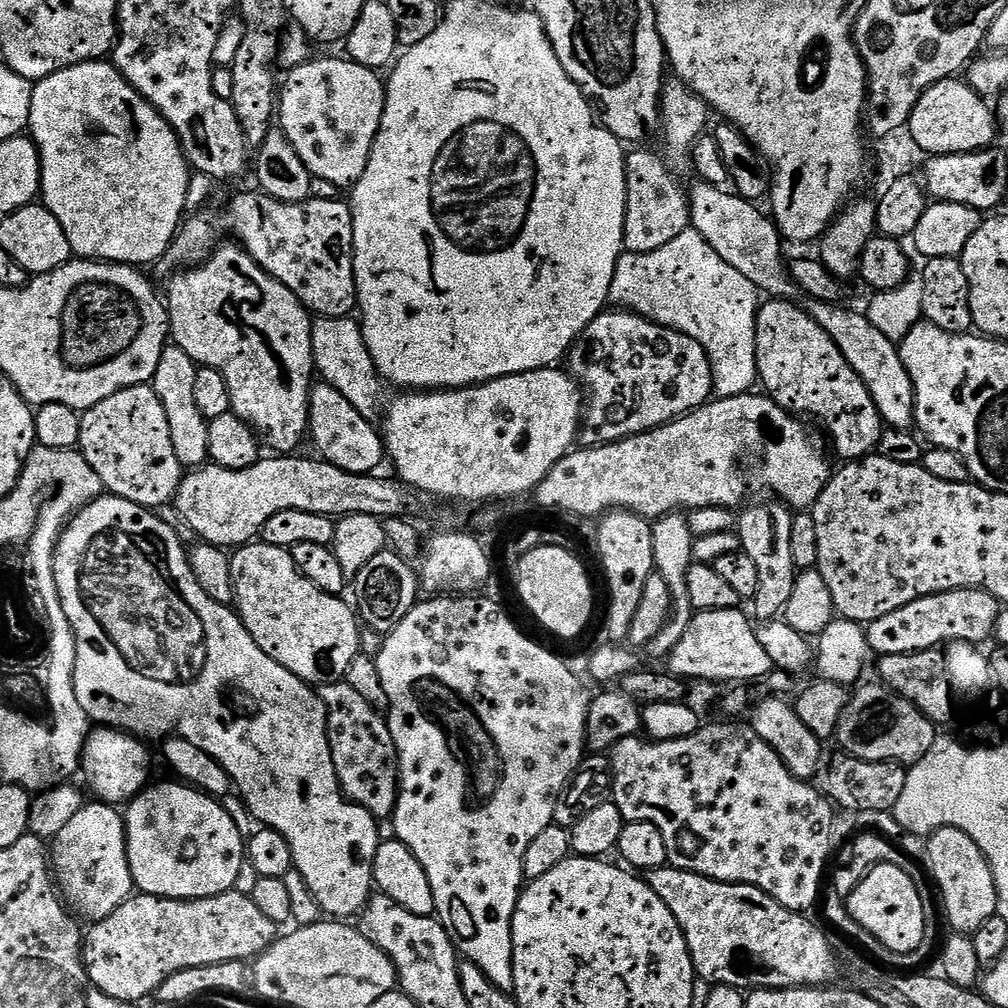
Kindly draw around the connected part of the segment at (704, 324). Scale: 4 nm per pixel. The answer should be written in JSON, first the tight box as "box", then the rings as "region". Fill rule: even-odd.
{"box":[608,230,761,397],"region":[[[694,230],[683,232],[674,238],[674,242],[666,242],[662,250],[650,250],[650,254],[624,252],[616,263],[608,298],[617,309],[637,312],[639,316],[645,316],[663,328],[673,328],[676,332],[694,338],[712,364],[712,386],[717,397],[747,396],[755,389],[752,387],[757,387],[756,314],[760,311],[761,297],[750,278],[738,274],[730,262],[722,262],[714,246],[710,246],[702,234]]]}

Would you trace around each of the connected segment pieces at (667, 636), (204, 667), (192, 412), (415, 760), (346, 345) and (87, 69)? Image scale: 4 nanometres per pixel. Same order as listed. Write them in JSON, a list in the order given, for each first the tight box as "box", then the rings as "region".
[{"box":[642,512,696,664],"region":[[[680,512],[659,517],[653,523],[652,537],[654,538],[655,571],[657,575],[666,579],[672,600],[672,615],[669,620],[664,624],[662,630],[642,649],[643,655],[646,654],[650,660],[648,662],[655,664],[654,662],[663,663],[668,655],[673,652],[689,628],[689,622],[695,616],[696,611],[690,602],[689,590],[686,588],[686,574],[689,572],[689,566],[694,563],[694,543],[696,542],[687,517]]]},{"box":[54,494,382,918],"region":[[[102,494],[91,504],[85,504],[67,521],[68,529],[59,533],[56,542],[56,561],[54,574],[56,585],[62,602],[62,610],[66,610],[66,618],[72,627],[76,639],[76,662],[74,664],[74,694],[86,710],[89,721],[100,726],[118,728],[122,732],[130,732],[133,736],[149,738],[160,736],[167,738],[173,734],[186,738],[198,746],[198,750],[206,750],[210,758],[214,758],[225,768],[232,778],[235,791],[240,791],[246,807],[252,811],[252,816],[265,828],[272,828],[286,842],[290,842],[292,862],[295,871],[304,875],[306,886],[310,894],[318,902],[321,913],[328,918],[348,918],[344,916],[359,917],[374,895],[374,858],[378,854],[378,846],[382,842],[380,836],[381,825],[375,816],[371,816],[362,806],[358,806],[340,791],[338,774],[334,770],[332,751],[328,741],[328,711],[317,693],[309,685],[300,680],[286,666],[274,662],[270,654],[266,654],[250,638],[246,626],[241,622],[239,615],[229,605],[214,602],[202,586],[198,586],[198,578],[194,578],[192,567],[188,565],[189,549],[185,541],[174,534],[166,522],[151,508],[143,508],[121,496]]]},{"box":[150,346,210,470],"region":[[[175,346],[164,349],[158,362],[158,370],[150,381],[166,410],[166,422],[170,422],[170,442],[174,442],[174,454],[178,454],[181,469],[195,470],[209,463],[210,434],[208,421],[202,410],[198,410],[198,401],[194,398],[194,378],[198,365],[186,354],[186,350]]]},{"box":[374,594,590,993],"region":[[[440,594],[435,598],[424,598],[408,611],[406,618],[402,618],[399,624],[383,637],[383,644],[380,652],[374,657],[378,666],[378,674],[382,674],[382,687],[386,690],[386,698],[388,699],[388,707],[386,709],[386,719],[392,737],[394,738],[394,746],[396,747],[396,755],[400,762],[400,796],[396,799],[396,810],[394,813],[394,821],[396,820],[395,839],[401,840],[405,846],[414,854],[414,858],[418,858],[418,862],[422,862],[422,866],[426,870],[426,878],[430,878],[430,890],[434,890],[434,906],[436,907],[435,915],[438,917],[441,924],[452,933],[452,943],[456,946],[456,951],[463,959],[474,962],[474,966],[478,966],[480,970],[488,978],[490,982],[494,982],[494,986],[498,986],[498,990],[506,993],[511,993],[514,989],[514,958],[512,957],[512,919],[516,913],[516,903],[520,901],[520,893],[525,887],[524,879],[524,859],[530,850],[530,846],[534,842],[534,838],[538,838],[538,834],[542,834],[542,830],[546,830],[549,824],[553,823],[556,818],[556,804],[561,796],[564,795],[564,789],[568,787],[573,776],[576,775],[580,761],[586,755],[586,722],[588,721],[588,701],[590,692],[580,685],[580,680],[574,673],[568,669],[568,664],[564,660],[559,660],[554,653],[548,648],[543,648],[540,644],[535,644],[526,633],[520,632],[520,628],[504,613],[504,608],[500,604],[495,604],[492,600],[487,600],[484,594]]]},{"box":[312,316,382,421],"region":[[[322,316],[313,319],[312,362],[319,379],[334,386],[338,394],[343,394],[354,405],[354,410],[362,414],[362,418],[375,421],[381,415],[382,377],[374,366],[374,358],[370,358],[370,350],[366,346],[364,330],[359,319],[347,316]]]},{"box":[28,60,193,266],"region":[[[88,60],[85,64],[75,64],[66,70],[58,70],[44,80],[35,81],[32,90],[32,105],[28,119],[30,139],[40,151],[40,196],[44,207],[58,218],[58,226],[66,230],[66,242],[70,242],[73,257],[81,260],[98,260],[110,264],[130,264],[145,266],[163,261],[166,250],[172,244],[188,208],[188,187],[193,178],[188,159],[184,157],[184,147],[176,137],[176,131],[162,118],[162,114],[116,68],[115,64],[104,60]]]}]

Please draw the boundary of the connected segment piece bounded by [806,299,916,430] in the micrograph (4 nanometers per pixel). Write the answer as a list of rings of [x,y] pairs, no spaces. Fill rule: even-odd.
[[[809,299],[807,303],[808,315],[822,326],[822,330],[826,330],[826,334],[830,334],[838,350],[842,350],[842,358],[850,362],[854,374],[858,374],[866,390],[870,390],[870,398],[874,398],[874,406],[878,406],[878,414],[885,425],[892,430],[911,429],[916,423],[916,395],[898,344],[876,330],[863,311],[851,312],[836,304],[823,304],[821,300]]]

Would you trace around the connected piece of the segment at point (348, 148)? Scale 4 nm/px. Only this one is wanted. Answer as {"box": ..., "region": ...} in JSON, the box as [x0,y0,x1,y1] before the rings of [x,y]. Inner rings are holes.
{"box":[278,58,386,189],"region":[[[313,58],[307,64],[291,69],[287,73],[288,81],[283,81],[282,91],[278,96],[278,124],[284,137],[298,150],[298,158],[306,162],[317,181],[325,180],[328,184],[337,184],[347,189],[355,185],[360,175],[366,170],[366,162],[372,153],[376,135],[384,113],[384,94],[386,84],[379,80],[371,68],[356,64],[353,60],[319,60]]]}

